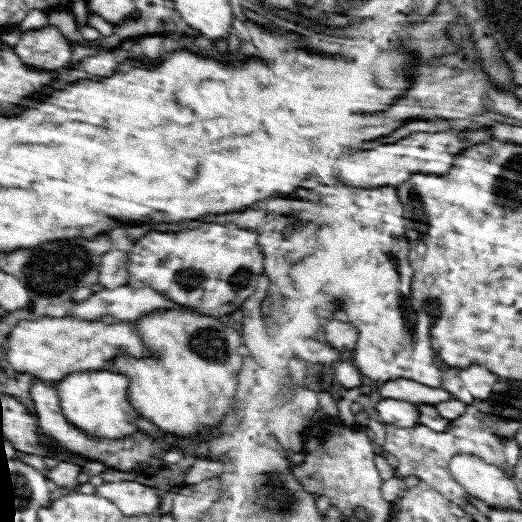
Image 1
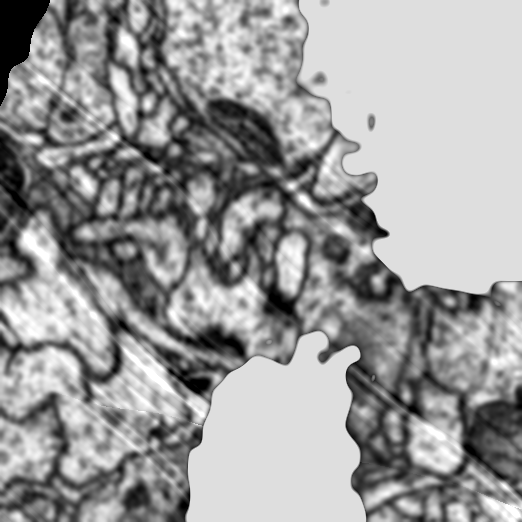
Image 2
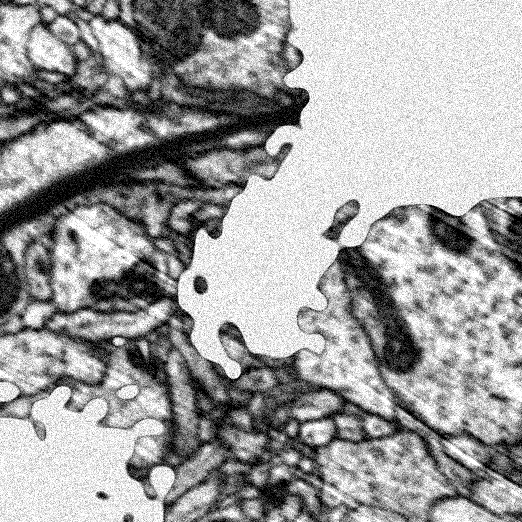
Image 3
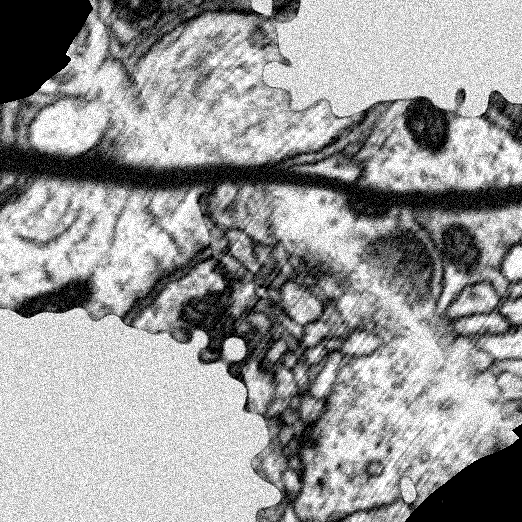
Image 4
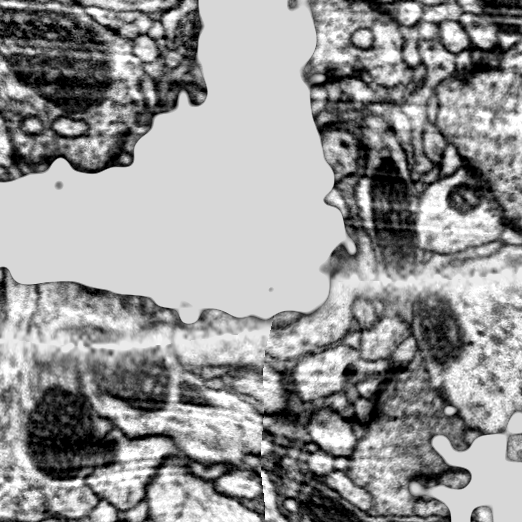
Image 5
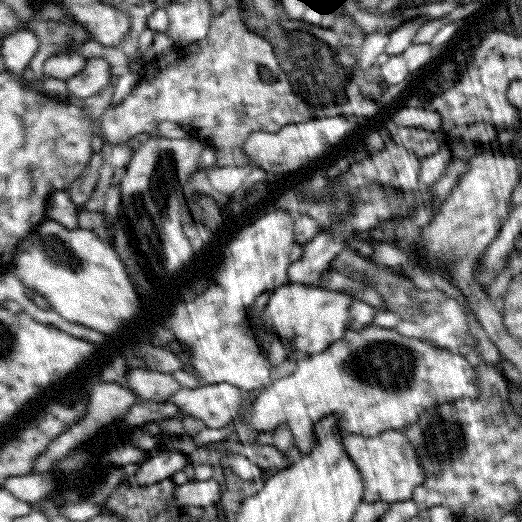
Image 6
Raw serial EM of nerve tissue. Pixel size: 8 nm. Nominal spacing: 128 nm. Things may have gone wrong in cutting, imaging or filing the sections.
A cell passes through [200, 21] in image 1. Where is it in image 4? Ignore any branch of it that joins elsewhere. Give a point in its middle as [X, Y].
[62, 129]

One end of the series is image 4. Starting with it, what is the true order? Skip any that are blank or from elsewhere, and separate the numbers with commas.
4, 1, 3, 2, 6, 5

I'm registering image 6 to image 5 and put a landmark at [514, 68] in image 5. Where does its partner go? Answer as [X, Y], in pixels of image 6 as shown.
[13, 105]

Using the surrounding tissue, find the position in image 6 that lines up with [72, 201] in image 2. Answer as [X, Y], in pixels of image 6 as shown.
[238, 492]

